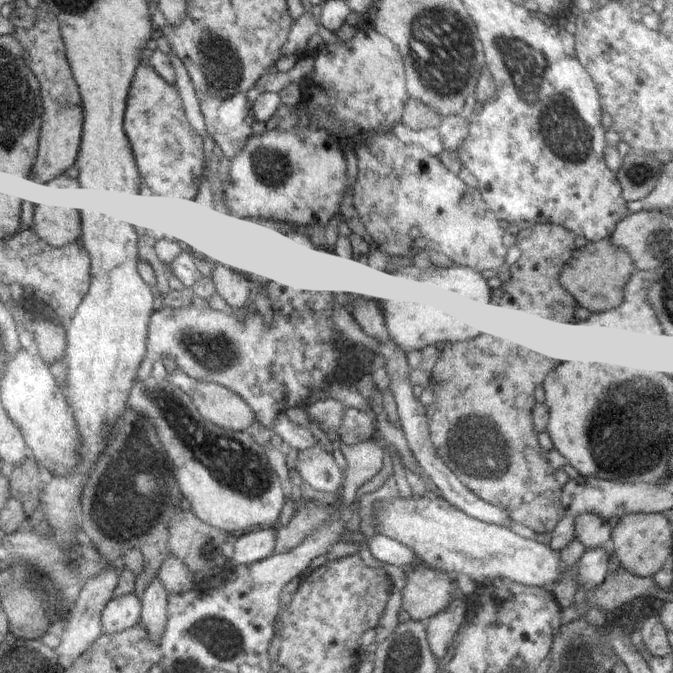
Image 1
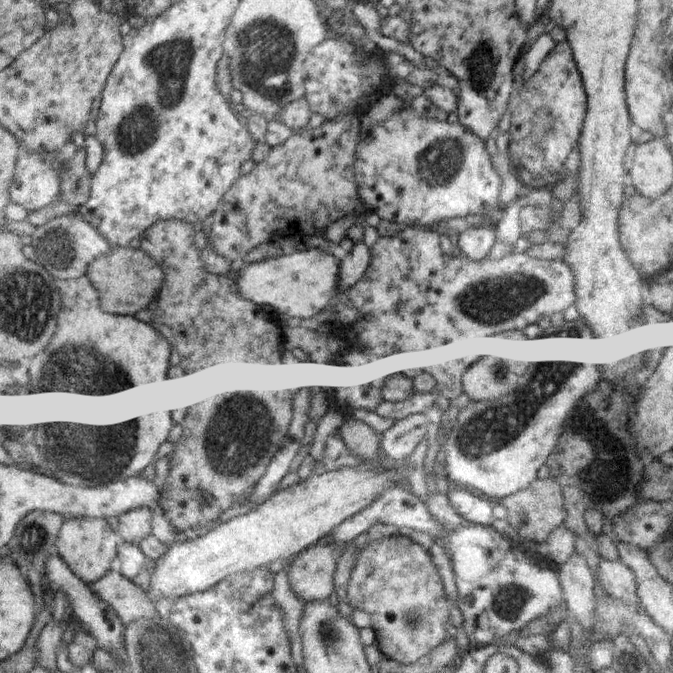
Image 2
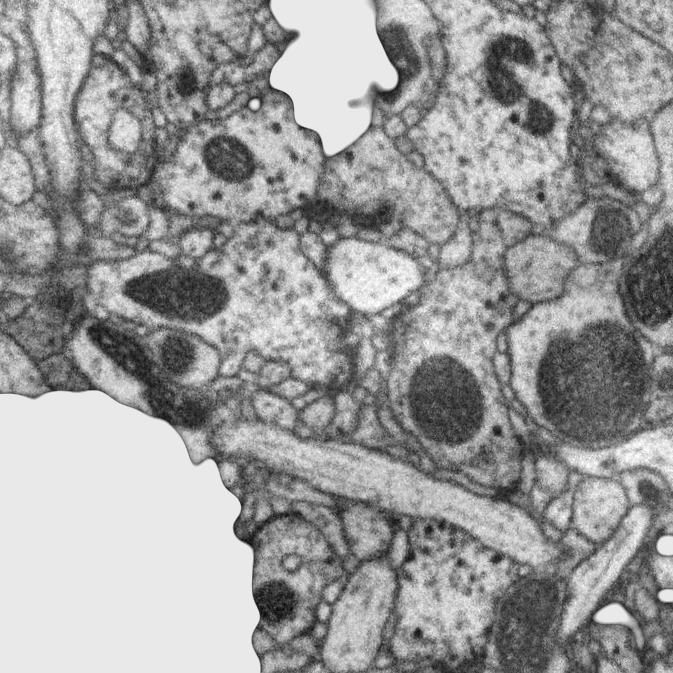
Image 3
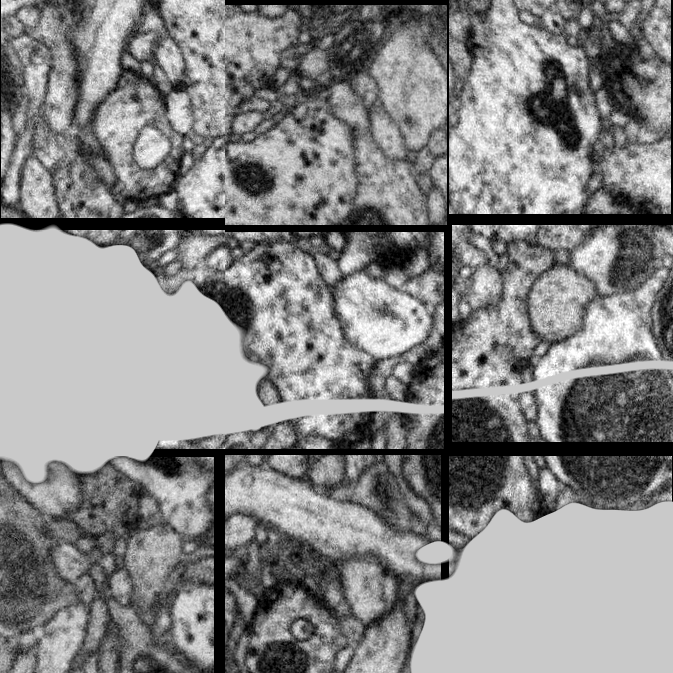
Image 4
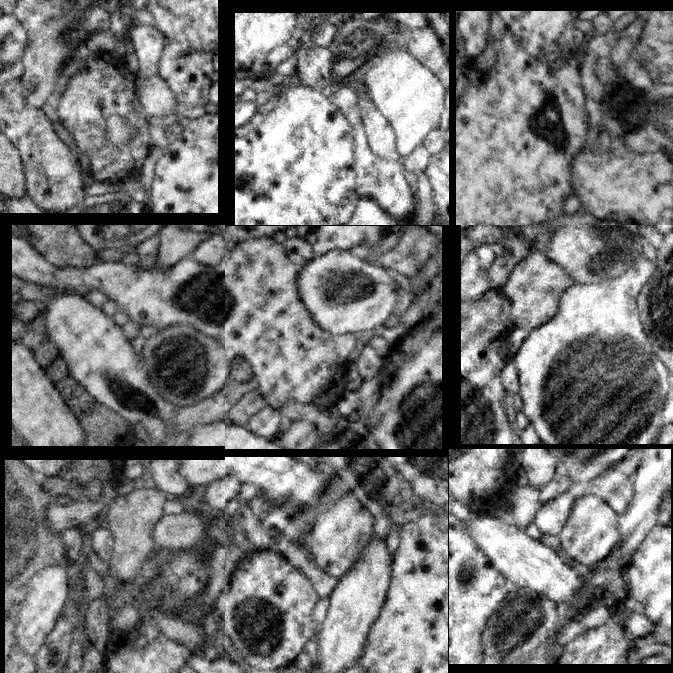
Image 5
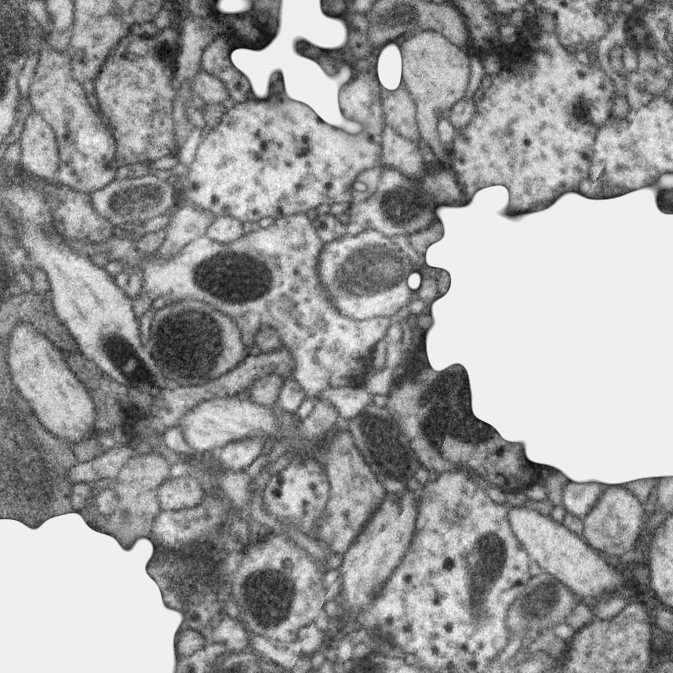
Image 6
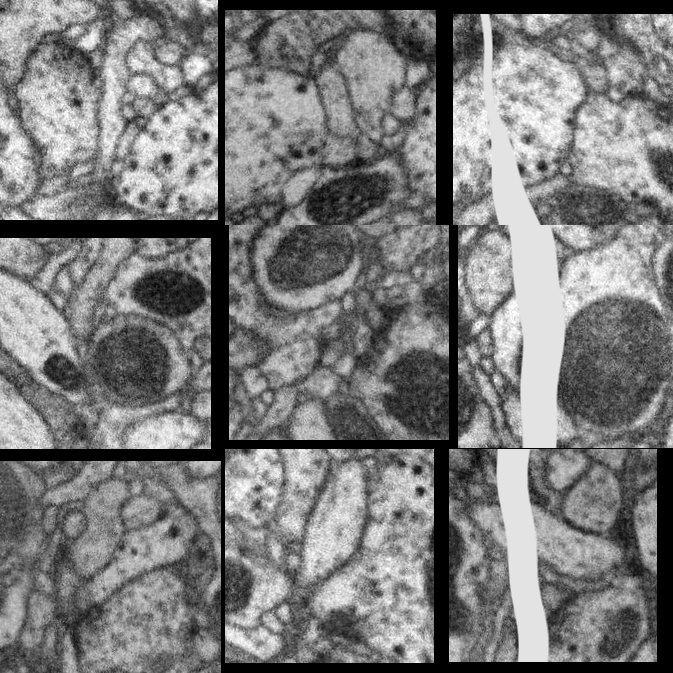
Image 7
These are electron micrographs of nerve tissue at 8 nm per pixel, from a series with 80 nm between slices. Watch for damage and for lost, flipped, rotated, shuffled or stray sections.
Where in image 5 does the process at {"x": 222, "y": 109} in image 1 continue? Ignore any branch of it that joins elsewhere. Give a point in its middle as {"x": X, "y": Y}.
{"x": 202, "y": 16}

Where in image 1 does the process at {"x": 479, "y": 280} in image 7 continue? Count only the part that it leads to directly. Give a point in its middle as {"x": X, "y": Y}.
{"x": 599, "y": 271}

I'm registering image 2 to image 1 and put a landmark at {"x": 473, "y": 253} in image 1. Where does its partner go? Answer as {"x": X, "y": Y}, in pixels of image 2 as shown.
{"x": 242, "y": 243}

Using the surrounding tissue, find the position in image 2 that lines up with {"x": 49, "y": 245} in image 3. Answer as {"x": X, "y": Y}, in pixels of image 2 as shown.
{"x": 621, "y": 241}

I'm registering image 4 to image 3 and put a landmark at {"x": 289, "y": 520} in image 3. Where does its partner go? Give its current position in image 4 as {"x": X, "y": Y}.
{"x": 299, "y": 584}

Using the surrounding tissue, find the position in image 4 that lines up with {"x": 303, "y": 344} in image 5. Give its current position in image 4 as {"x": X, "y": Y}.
{"x": 330, "y": 366}

